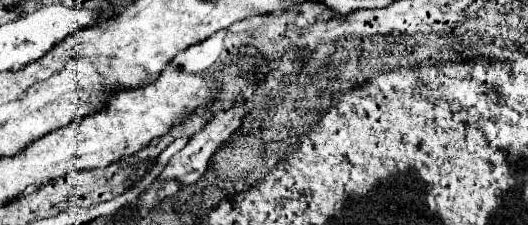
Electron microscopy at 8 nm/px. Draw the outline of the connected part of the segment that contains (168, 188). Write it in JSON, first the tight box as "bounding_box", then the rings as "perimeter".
{"bounding_box":[158,179,182,201],"perimeter":[[[166,179],[166,181],[162,183],[160,191],[158,191],[158,199],[162,201],[164,197],[168,197],[168,195],[174,195],[176,191],[180,191],[180,187],[182,187],[182,183],[178,183],[178,179]]]}

